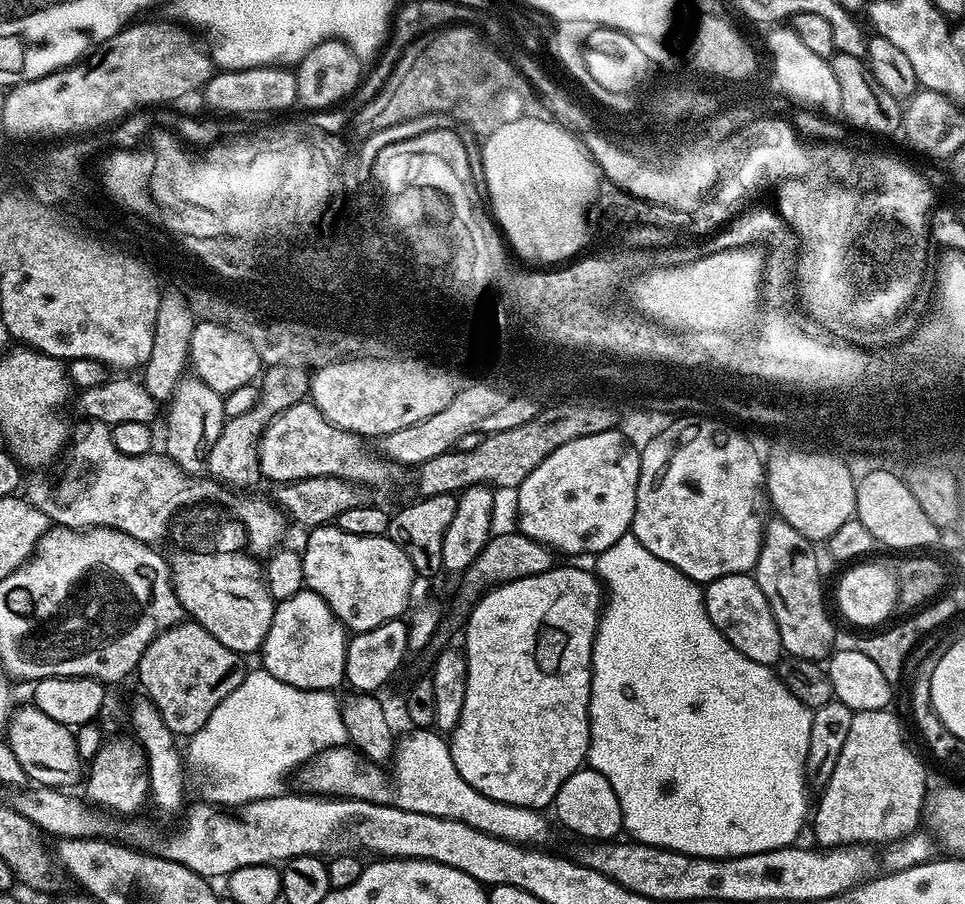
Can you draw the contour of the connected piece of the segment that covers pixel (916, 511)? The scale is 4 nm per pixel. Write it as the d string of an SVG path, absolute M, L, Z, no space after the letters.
M869 470L864 474L864 477L859 477L856 486L855 519L870 530L873 541L888 548L912 548L908 550L928 550L928 547L936 546L940 530L927 518L926 511L918 506L918 498L908 495L892 476Z

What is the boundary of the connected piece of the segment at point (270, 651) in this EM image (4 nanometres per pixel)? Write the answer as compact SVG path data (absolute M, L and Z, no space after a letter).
M302 590L290 598L279 601L270 622L270 630L264 639L263 671L274 674L278 682L286 682L302 691L336 690L345 683L344 663L349 637L344 623L326 606L318 594Z

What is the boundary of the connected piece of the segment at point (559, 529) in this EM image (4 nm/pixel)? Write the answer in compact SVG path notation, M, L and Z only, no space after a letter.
M619 430L590 434L586 438L574 438L574 442L558 446L558 450L547 456L520 483L519 488L515 489L516 512L520 515L519 531L547 544L560 554L569 552L572 556L591 557L593 554L602 553L614 546L618 538L629 535L638 494L639 473L640 449L634 447Z

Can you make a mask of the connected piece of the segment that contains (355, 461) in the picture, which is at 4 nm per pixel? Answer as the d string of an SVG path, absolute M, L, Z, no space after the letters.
M291 404L264 427L260 436L260 475L265 481L276 480L277 485L288 484L291 480L337 476L355 484L378 488L391 478L394 468L383 458L367 456L364 444L355 432L333 426L315 404Z

